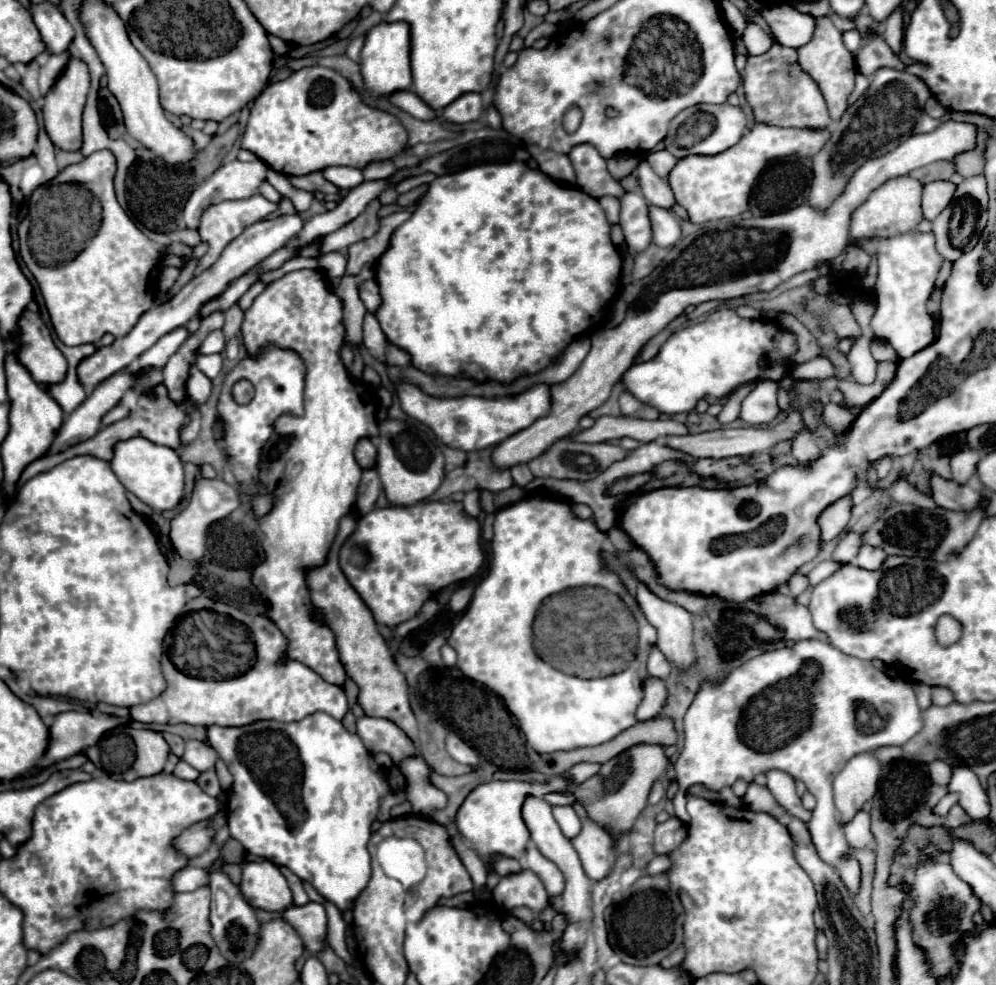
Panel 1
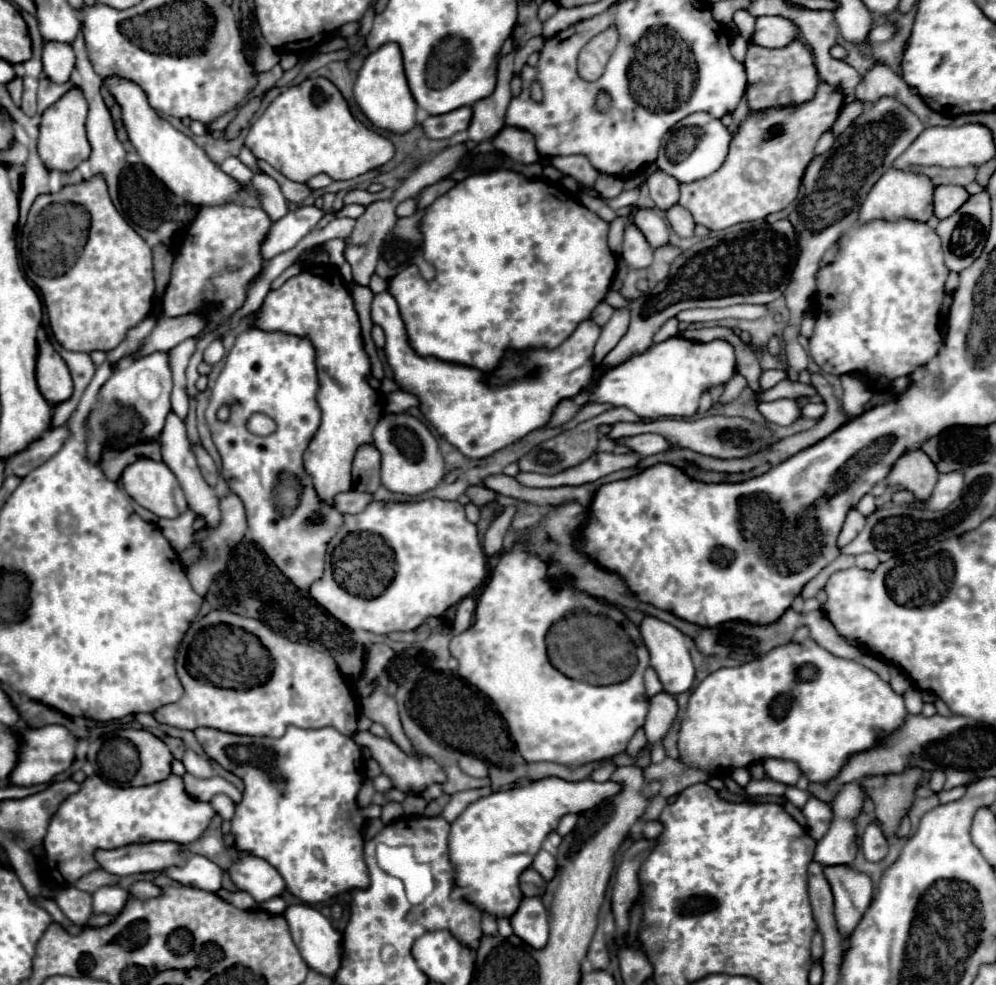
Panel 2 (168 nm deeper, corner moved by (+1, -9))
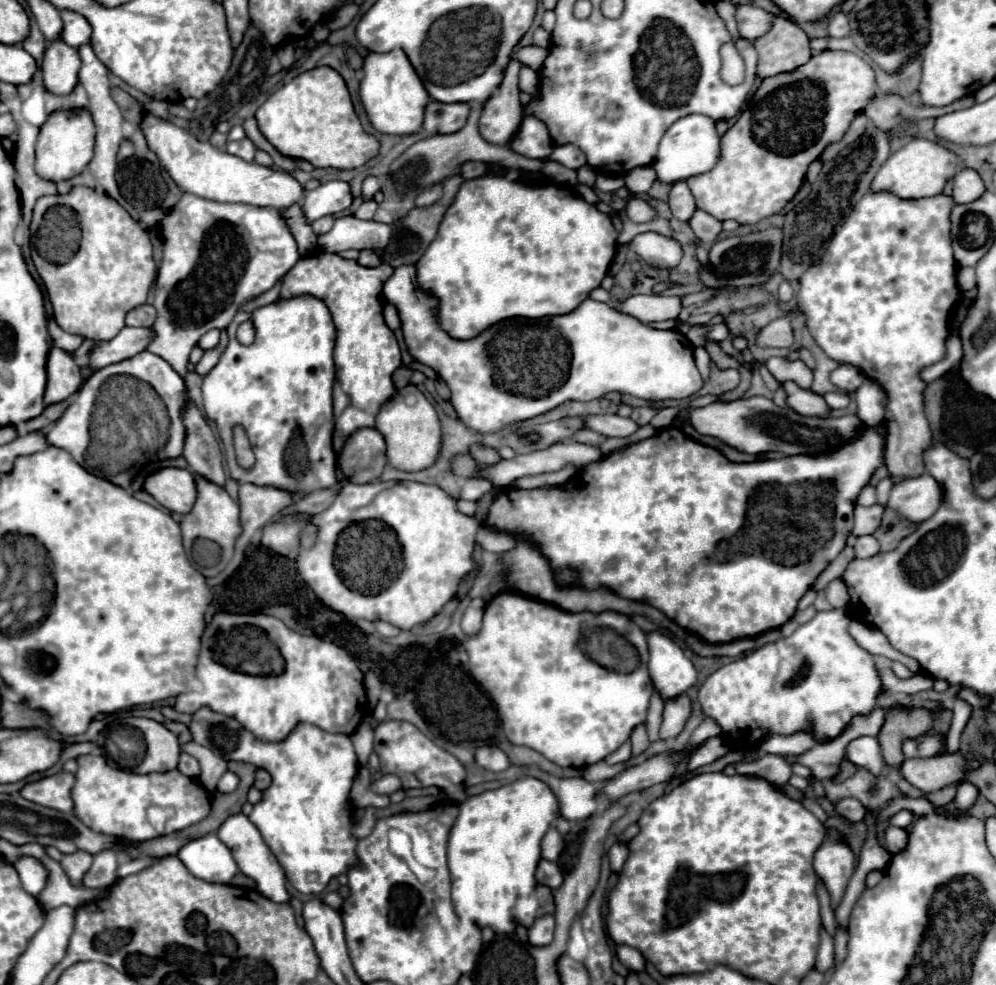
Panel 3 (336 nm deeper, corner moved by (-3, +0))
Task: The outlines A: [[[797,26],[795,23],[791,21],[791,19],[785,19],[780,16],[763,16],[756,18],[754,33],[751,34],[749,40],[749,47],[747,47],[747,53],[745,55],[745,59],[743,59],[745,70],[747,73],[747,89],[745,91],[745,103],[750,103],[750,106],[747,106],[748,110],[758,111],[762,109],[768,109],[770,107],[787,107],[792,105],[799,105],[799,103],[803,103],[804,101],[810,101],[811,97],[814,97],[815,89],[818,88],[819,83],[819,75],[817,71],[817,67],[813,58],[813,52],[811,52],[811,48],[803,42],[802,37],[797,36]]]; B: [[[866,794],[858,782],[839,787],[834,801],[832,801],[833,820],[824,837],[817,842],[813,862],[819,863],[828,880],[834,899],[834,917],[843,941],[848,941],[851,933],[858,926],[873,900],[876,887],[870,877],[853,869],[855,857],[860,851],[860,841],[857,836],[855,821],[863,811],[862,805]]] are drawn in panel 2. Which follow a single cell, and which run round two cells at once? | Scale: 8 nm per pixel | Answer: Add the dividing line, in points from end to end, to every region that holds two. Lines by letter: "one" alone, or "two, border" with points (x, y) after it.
A: two, border (797, 38), (793, 38), (779, 47), (750, 45)
B: two, border (852, 866), (838, 864), (823, 868)

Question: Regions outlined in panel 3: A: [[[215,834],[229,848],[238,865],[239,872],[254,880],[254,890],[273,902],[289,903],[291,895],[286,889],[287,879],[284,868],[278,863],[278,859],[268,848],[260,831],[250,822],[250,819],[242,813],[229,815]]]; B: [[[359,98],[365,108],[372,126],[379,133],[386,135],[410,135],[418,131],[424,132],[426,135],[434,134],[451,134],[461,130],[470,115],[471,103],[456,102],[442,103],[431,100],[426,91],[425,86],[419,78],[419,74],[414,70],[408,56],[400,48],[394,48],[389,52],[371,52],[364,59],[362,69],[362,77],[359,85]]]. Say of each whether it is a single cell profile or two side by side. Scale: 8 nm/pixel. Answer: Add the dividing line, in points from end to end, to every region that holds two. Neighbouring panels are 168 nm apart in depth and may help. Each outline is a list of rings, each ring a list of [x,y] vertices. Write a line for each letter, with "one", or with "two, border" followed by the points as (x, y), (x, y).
A: one
B: two, border (431, 100), (424, 109), (421, 123), (422, 130)

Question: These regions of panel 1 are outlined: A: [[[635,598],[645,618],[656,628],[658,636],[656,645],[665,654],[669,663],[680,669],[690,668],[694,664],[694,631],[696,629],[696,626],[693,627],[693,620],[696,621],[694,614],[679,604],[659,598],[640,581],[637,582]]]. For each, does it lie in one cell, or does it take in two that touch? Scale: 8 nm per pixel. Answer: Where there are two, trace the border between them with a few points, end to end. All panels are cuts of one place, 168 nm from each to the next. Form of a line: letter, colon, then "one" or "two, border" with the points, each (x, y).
A: one

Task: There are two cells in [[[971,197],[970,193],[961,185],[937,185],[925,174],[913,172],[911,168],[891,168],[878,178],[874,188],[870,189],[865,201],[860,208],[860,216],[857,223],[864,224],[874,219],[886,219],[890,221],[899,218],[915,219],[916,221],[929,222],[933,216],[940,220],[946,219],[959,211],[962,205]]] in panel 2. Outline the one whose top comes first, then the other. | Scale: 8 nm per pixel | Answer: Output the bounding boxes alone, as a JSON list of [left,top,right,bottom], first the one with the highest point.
[[857,168,934,224],[934,185,971,220]]

